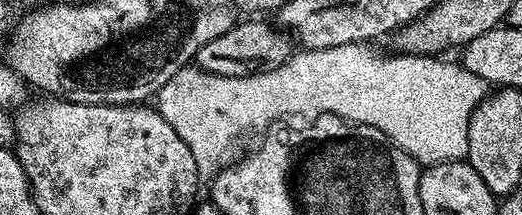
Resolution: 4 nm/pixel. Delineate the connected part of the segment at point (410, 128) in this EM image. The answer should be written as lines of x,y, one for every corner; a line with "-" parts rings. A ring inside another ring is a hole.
352,43
351,45
335,45
331,49
315,49
314,51
301,49
290,55
288,61
283,65
279,65
270,71
255,73
247,77
227,77
226,75
207,73
196,65
181,67
179,73
175,73
175,77
171,77
171,81
167,81
167,85
163,85
163,89
157,91
155,106
163,117
163,121
167,121
167,125
171,125
171,129
175,129
175,133
179,133
179,137
183,137
183,141
187,141
187,149
191,149
191,157
195,157
197,174
205,181
212,180
213,176
221,172
223,167
228,167
234,162
235,154
233,155
233,150
237,147
237,139
251,134
252,131
258,131
258,133
268,131
271,125
284,120
281,119
284,115
305,115
301,117
339,115
344,119
350,119
353,123
371,125
375,129
382,131
390,141
395,145
399,145
399,149
403,149
421,165
464,160
467,156
467,129
471,121
471,113
485,100
487,94
487,85
483,81
483,77
475,77
475,73
471,73
467,68
461,66
460,62
453,61
453,63
448,63
445,57
392,53
393,55
389,55
384,59
381,55
373,55
371,48
372,46
369,43

